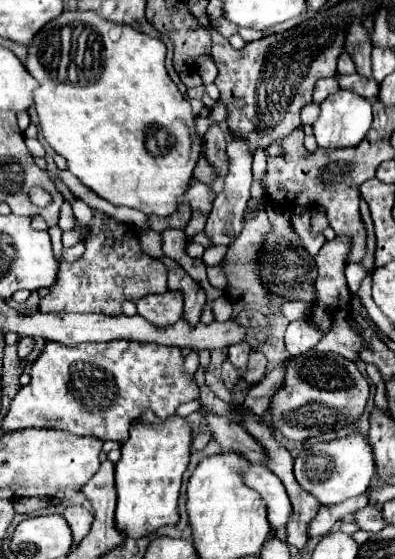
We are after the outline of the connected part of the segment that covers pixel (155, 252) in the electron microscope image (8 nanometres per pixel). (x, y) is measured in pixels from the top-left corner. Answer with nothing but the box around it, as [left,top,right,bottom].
[142,231,164,259]

